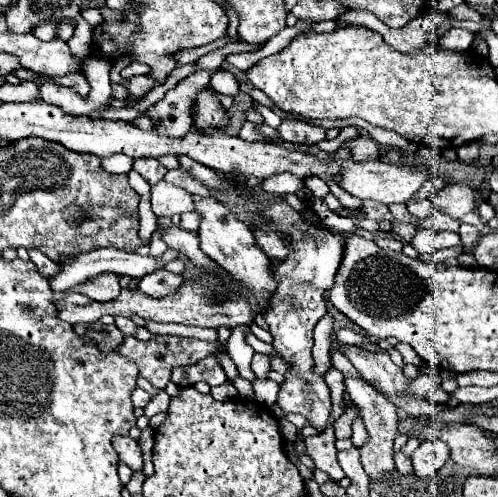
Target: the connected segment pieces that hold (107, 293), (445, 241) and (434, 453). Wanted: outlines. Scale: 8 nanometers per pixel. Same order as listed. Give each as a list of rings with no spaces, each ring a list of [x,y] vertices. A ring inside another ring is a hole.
[[[104,273],[104,275],[94,277],[92,281],[88,281],[84,285],[78,285],[72,291],[82,293],[82,295],[94,299],[94,301],[104,303],[104,301],[112,301],[120,295],[120,283],[118,281],[120,281],[120,277],[116,273]]]
[[[422,229],[416,231],[412,245],[420,251],[420,253],[434,253],[438,249],[444,247],[454,247],[460,243],[460,235],[454,231],[430,231],[430,229]]]
[[[422,441],[420,447],[412,453],[412,465],[414,473],[418,477],[428,477],[442,469],[442,465],[448,461],[450,449],[442,441]]]

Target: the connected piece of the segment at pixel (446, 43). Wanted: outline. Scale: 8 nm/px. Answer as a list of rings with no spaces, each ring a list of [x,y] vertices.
[[[450,29],[444,37],[435,43],[436,49],[450,49],[450,51],[468,51],[474,41],[474,33],[468,29]]]

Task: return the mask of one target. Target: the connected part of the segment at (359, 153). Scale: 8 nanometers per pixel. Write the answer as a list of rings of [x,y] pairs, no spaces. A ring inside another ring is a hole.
[[[362,137],[362,139],[350,139],[345,141],[340,148],[348,148],[352,151],[352,161],[364,163],[364,161],[376,161],[380,157],[380,149],[378,143],[370,137]]]

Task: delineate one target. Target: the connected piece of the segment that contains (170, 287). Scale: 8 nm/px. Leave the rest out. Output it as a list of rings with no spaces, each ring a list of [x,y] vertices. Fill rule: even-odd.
[[[158,269],[154,273],[144,275],[138,283],[138,289],[150,297],[164,297],[174,293],[180,283],[182,283],[182,275],[174,275],[166,269]]]

